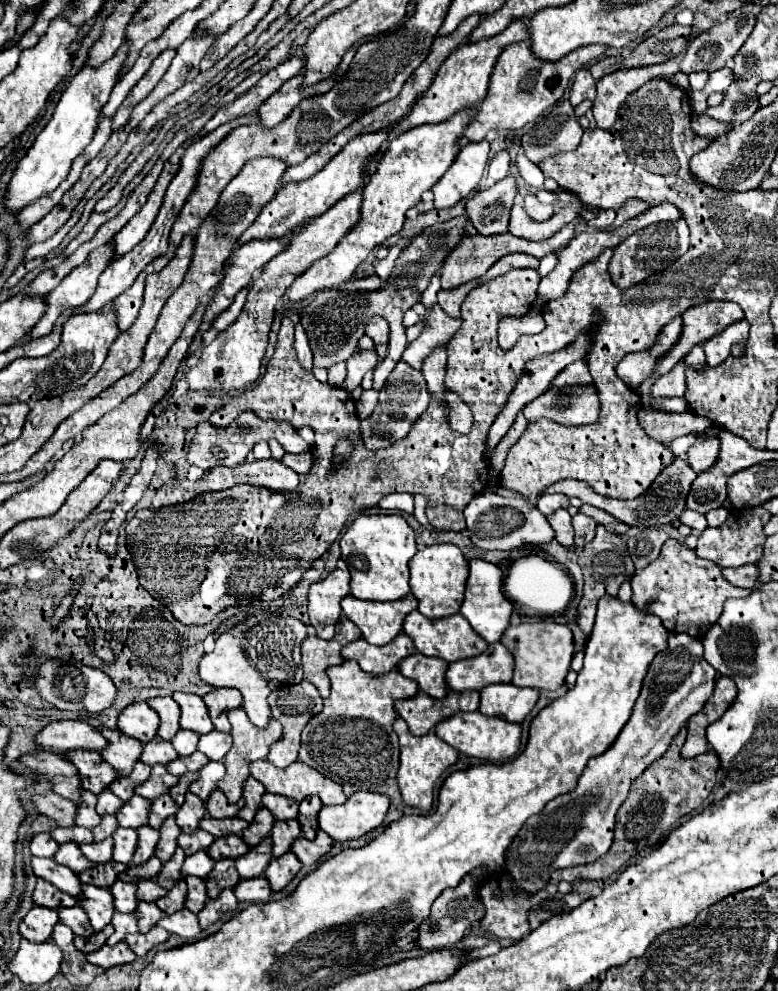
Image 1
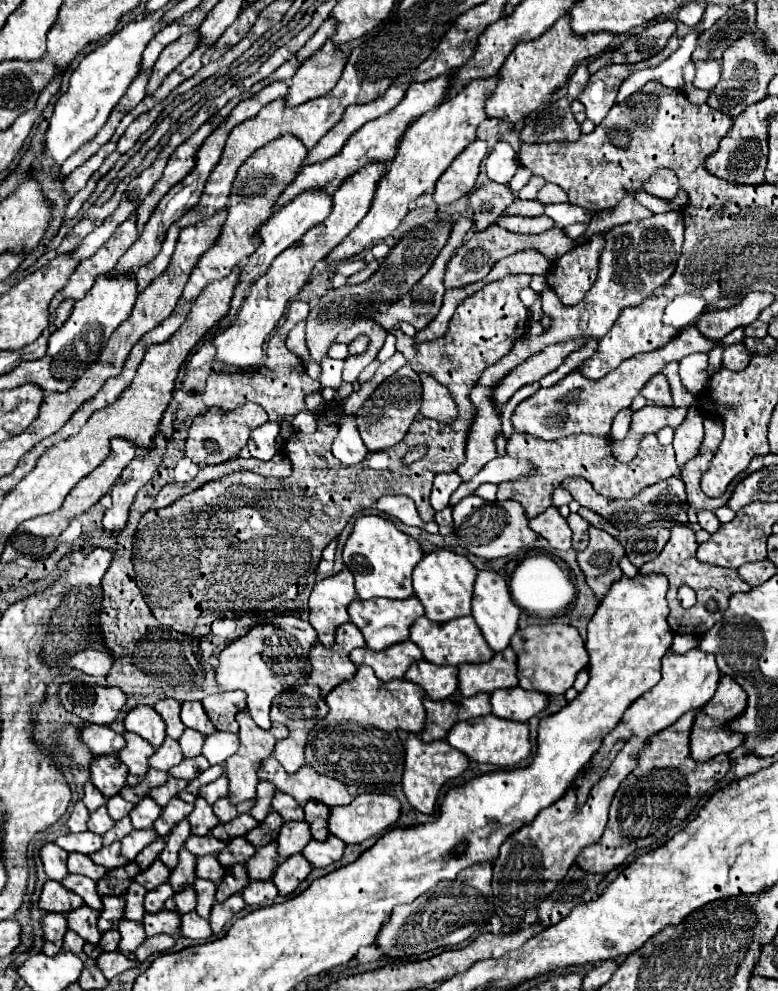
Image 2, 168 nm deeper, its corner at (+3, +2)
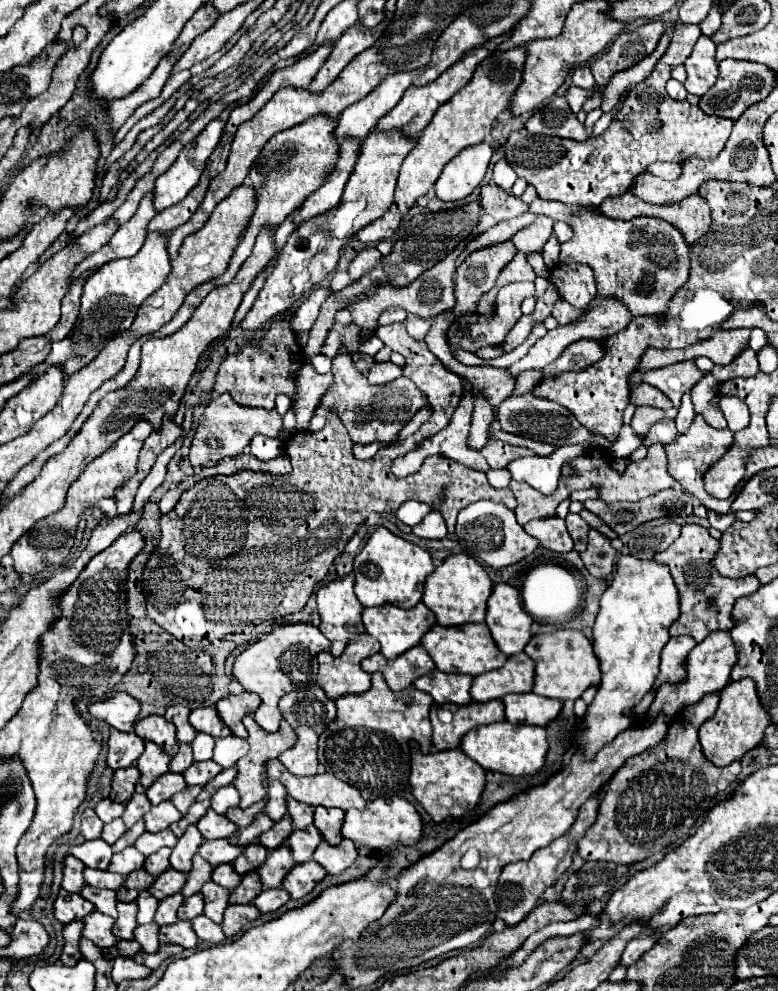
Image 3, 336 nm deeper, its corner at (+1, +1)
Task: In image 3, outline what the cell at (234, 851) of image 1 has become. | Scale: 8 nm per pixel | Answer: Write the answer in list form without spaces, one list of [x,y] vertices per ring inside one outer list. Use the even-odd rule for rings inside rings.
[[[252,842],[242,848],[242,854],[238,856],[238,860],[234,860],[232,866],[238,874],[246,874],[260,868],[264,860],[266,860],[266,848],[262,848],[262,844],[258,842]]]

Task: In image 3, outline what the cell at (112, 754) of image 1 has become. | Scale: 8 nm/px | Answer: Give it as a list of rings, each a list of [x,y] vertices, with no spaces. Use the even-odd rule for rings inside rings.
[[[152,742],[144,744],[144,752],[136,762],[136,768],[140,770],[140,780],[136,784],[136,792],[146,792],[146,788],[162,774],[168,772],[168,762],[170,756],[166,756],[166,752],[162,752],[162,748],[158,748]]]

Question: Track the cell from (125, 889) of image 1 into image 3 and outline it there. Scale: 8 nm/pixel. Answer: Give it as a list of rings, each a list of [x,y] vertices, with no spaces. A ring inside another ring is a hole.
[[[146,890],[140,892],[138,900],[138,924],[146,924],[146,922],[152,922],[154,920],[154,912],[158,908],[158,900],[154,896],[150,896]]]

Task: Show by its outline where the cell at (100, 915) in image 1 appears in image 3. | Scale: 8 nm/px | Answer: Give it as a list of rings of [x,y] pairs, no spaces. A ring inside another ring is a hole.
[[[118,902],[118,918],[112,926],[112,934],[120,940],[132,940],[132,932],[136,928],[136,902]]]

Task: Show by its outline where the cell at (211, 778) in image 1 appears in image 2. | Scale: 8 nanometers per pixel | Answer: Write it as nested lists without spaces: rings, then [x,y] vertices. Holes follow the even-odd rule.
[[[226,775],[218,777],[216,781],[212,781],[212,783],[208,783],[208,785],[204,785],[200,789],[200,797],[204,797],[210,805],[214,805],[220,797],[226,797],[226,795],[228,795],[228,779],[226,779]]]

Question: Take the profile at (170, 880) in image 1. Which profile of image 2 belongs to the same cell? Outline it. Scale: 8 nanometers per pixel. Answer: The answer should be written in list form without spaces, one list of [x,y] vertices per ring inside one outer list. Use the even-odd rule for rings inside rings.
[[[188,849],[180,851],[180,863],[176,869],[172,869],[172,875],[168,883],[174,891],[182,891],[190,887],[196,881],[196,855],[192,855]]]

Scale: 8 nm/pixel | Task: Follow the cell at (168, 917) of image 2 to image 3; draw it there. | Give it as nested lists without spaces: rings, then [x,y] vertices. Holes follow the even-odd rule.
[[[180,920],[176,924],[162,926],[160,928],[160,938],[162,938],[162,942],[180,944],[184,948],[196,948],[196,944],[198,944],[198,938],[196,938],[196,934],[192,930],[192,924],[188,920]]]

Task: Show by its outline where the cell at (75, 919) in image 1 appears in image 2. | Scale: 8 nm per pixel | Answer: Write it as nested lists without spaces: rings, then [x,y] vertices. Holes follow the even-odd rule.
[[[82,905],[82,907],[78,907],[78,909],[74,909],[74,911],[70,911],[68,915],[66,915],[66,919],[68,919],[68,927],[72,929],[72,931],[76,931],[84,941],[88,941],[88,943],[98,943],[100,941],[100,931],[98,931],[98,927],[96,927],[96,919],[100,917],[100,913],[98,911],[92,911],[90,907],[86,907],[86,905]]]

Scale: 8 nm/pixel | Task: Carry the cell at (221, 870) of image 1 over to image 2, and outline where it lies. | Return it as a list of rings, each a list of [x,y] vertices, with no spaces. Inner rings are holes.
[[[234,865],[226,871],[226,877],[220,881],[218,885],[218,893],[216,893],[216,899],[218,901],[224,901],[228,899],[230,895],[236,895],[240,891],[244,891],[244,887],[250,883],[248,879],[248,871],[244,865]]]

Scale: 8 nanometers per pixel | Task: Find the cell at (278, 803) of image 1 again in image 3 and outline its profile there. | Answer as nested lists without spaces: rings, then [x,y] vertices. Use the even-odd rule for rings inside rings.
[[[286,798],[286,808],[288,808],[288,814],[292,816],[292,824],[294,828],[306,828],[312,824],[312,816],[314,816],[314,808],[310,808],[308,804],[302,804],[302,802],[296,802],[294,798]]]

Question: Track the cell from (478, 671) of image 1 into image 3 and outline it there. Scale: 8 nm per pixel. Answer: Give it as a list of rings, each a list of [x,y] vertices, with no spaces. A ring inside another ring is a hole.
[[[518,652],[514,656],[508,656],[502,668],[474,676],[470,696],[476,702],[486,702],[500,700],[502,696],[512,692],[516,694],[532,692],[532,680],[534,680],[534,660],[530,660],[524,652]]]

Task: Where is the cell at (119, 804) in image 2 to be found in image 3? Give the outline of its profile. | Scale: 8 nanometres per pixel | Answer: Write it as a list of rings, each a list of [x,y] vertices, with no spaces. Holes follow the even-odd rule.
[[[134,794],[132,800],[126,804],[126,810],[122,814],[122,820],[126,824],[126,828],[130,828],[136,820],[140,820],[148,810],[150,810],[150,800],[146,800],[144,794]]]

